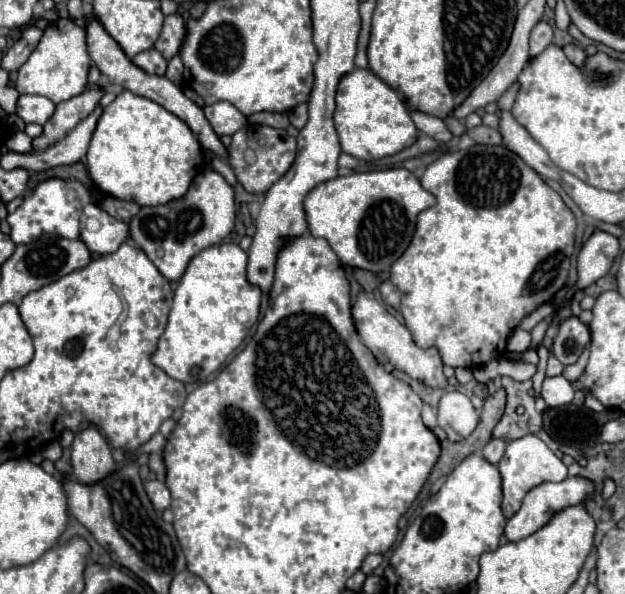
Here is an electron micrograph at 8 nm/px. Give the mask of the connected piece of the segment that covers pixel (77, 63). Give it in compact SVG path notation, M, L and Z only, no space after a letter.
M56 19L44 29L44 35L30 53L28 61L18 69L16 91L44 95L52 103L68 101L86 89L88 67L90 57L86 51L86 31L72 19Z

